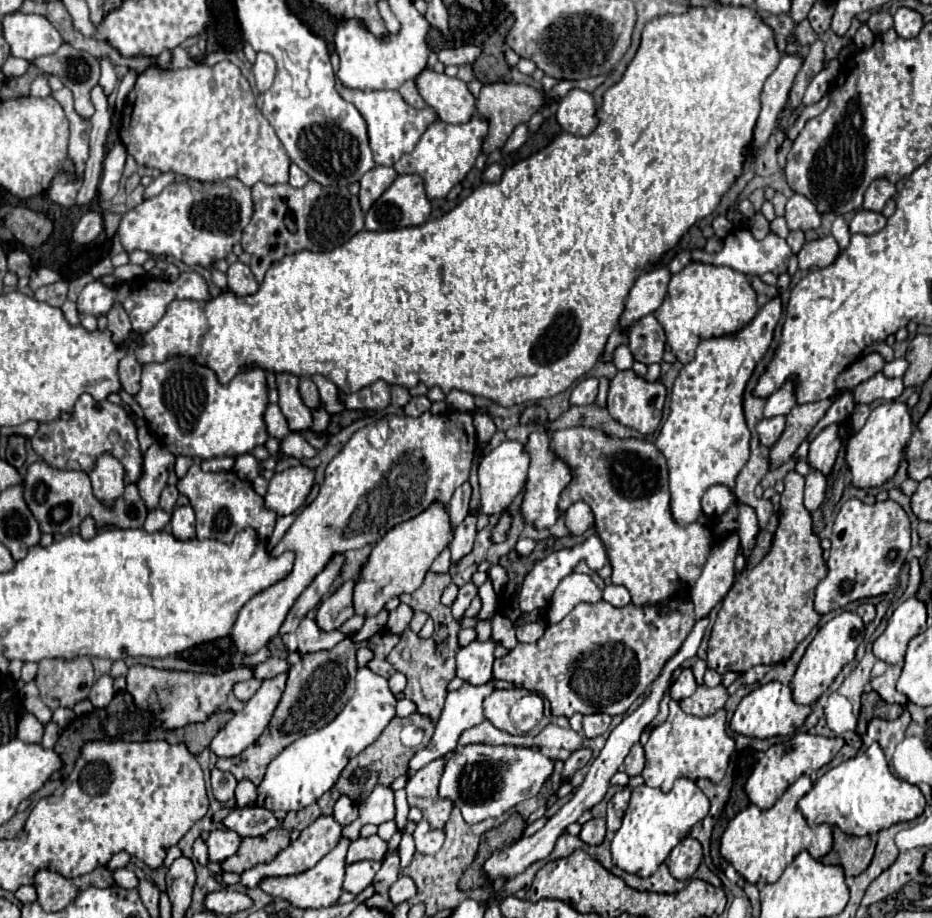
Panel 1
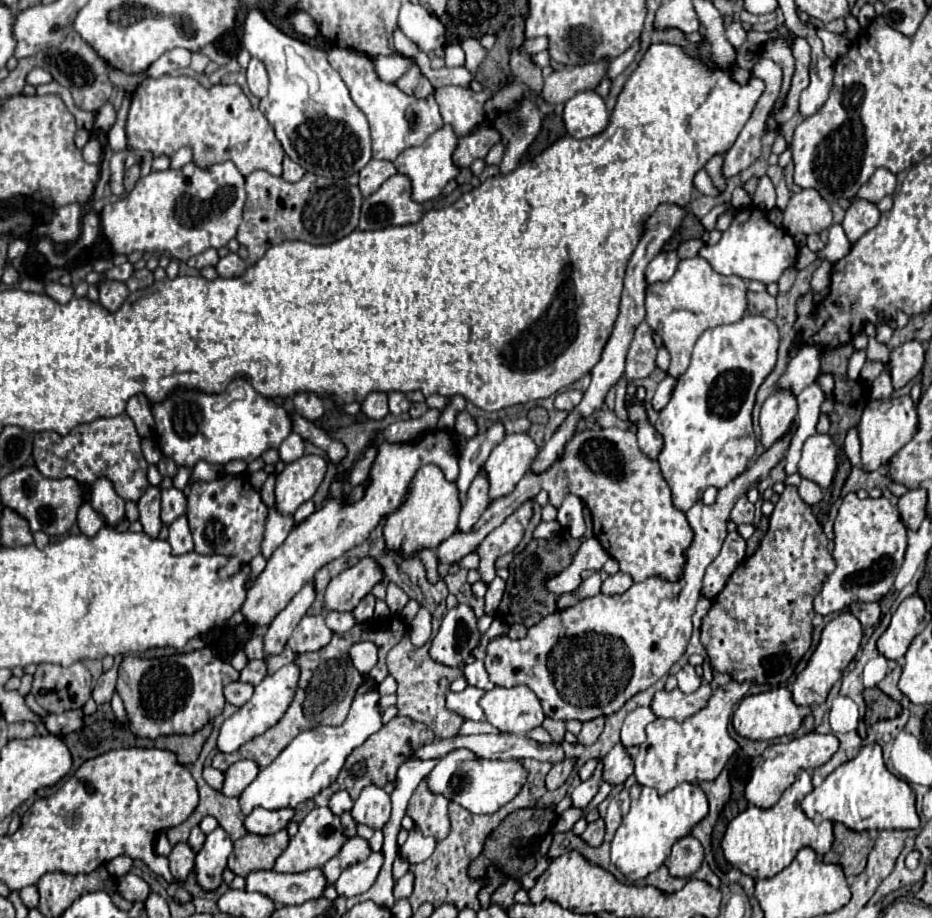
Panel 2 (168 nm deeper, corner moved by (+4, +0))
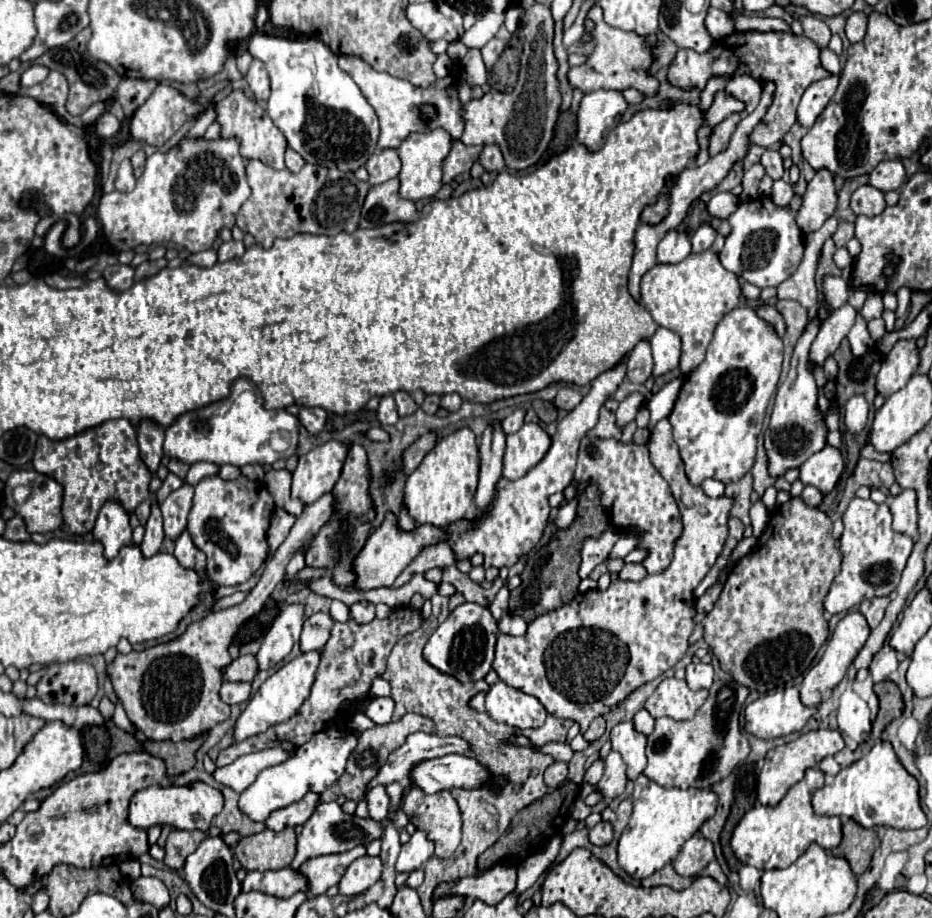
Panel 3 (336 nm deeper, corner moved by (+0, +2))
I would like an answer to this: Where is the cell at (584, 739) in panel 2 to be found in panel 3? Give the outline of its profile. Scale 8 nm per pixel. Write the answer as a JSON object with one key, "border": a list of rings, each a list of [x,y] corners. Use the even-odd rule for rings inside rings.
{"border":[[[598,716],[598,718],[590,724],[590,728],[584,732],[584,738],[586,738],[588,742],[594,742],[594,740],[598,740],[598,738],[604,734],[604,730],[606,730],[606,722],[604,722],[602,716]]]}

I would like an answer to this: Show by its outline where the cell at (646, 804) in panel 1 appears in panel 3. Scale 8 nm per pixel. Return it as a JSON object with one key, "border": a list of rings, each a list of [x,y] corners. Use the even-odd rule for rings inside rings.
{"border":[[[644,774],[634,782],[634,812],[618,840],[618,864],[632,878],[648,878],[662,866],[670,864],[680,852],[682,844],[694,836],[700,826],[714,816],[718,796],[711,789],[662,788],[648,780]]]}

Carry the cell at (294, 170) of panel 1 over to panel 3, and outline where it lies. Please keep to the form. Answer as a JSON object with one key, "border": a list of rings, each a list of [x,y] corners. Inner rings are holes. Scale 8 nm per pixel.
{"border":[[[288,148],[288,150],[286,150],[286,168],[288,168],[290,172],[300,172],[302,166],[304,166],[302,156],[300,156],[298,152],[294,152],[292,148]]]}

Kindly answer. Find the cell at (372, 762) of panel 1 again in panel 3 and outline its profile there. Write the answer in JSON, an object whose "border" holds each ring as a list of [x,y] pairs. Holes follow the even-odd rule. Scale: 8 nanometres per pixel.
{"border":[[[406,714],[402,716],[398,722],[390,722],[390,724],[384,724],[384,726],[374,726],[372,730],[366,730],[358,736],[358,746],[356,750],[350,754],[350,760],[346,764],[346,772],[342,774],[342,778],[338,780],[338,784],[334,784],[332,788],[328,788],[326,792],[320,794],[318,798],[318,804],[320,802],[330,802],[330,800],[336,800],[338,796],[346,796],[348,800],[354,800],[358,802],[364,794],[366,794],[366,784],[378,774],[378,768],[382,768],[382,764],[386,762],[388,754],[396,748],[400,748],[406,740],[408,734],[412,732],[418,732],[418,730],[424,730],[424,732],[434,732],[434,722],[430,718],[424,718],[420,714]]]}

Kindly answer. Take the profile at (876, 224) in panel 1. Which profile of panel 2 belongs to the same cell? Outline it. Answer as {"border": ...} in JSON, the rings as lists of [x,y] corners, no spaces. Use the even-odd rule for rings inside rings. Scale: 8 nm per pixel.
{"border":[[[856,198],[850,208],[846,210],[846,218],[842,222],[842,228],[848,236],[848,240],[854,244],[864,232],[868,232],[870,228],[874,228],[878,224],[880,212],[876,208],[876,204]]]}

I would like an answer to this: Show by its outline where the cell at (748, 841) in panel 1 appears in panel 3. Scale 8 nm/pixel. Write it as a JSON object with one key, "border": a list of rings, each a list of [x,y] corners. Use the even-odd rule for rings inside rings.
{"border":[[[810,768],[806,776],[788,790],[788,794],[780,800],[776,808],[756,804],[752,810],[748,810],[734,828],[730,840],[736,858],[742,864],[754,866],[758,870],[774,870],[774,868],[788,868],[792,862],[796,862],[800,854],[806,852],[806,848],[812,842],[820,844],[824,850],[836,848],[842,840],[840,818],[816,816],[810,804],[812,794],[818,788],[822,788],[822,784],[824,784],[824,774],[818,768]]]}

